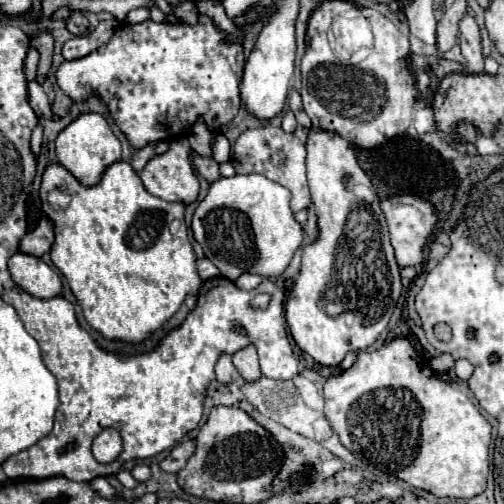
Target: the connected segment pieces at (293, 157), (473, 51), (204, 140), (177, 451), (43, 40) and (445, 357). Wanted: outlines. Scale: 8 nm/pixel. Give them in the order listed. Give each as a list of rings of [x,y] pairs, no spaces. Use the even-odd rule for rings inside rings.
[[[260,126],[254,130],[246,130],[234,144],[232,166],[236,174],[264,174],[266,178],[286,186],[292,192],[292,210],[298,212],[310,206],[310,188],[306,180],[306,146],[294,134],[286,134],[278,126]]]
[[[464,16],[460,22],[460,40],[462,56],[466,58],[468,66],[466,70],[470,74],[480,74],[484,72],[484,56],[482,56],[482,38],[480,38],[480,28],[472,16]]]
[[[200,120],[192,126],[190,130],[190,136],[188,136],[188,142],[190,142],[190,148],[200,154],[200,156],[208,156],[212,158],[212,132],[206,128],[206,124]]]
[[[186,440],[186,442],[178,444],[170,452],[170,456],[162,460],[162,470],[164,472],[178,472],[178,470],[182,470],[186,466],[188,458],[192,456],[192,452],[194,452],[194,442],[192,440]]]
[[[50,32],[36,34],[32,38],[32,46],[38,48],[38,52],[40,52],[40,64],[38,64],[38,78],[36,78],[36,82],[44,84],[46,74],[48,74],[48,70],[52,66],[52,36],[50,36]]]
[[[442,354],[438,358],[432,358],[430,360],[430,368],[434,372],[438,372],[438,374],[444,374],[444,372],[448,372],[448,370],[454,368],[454,358],[450,354]]]

